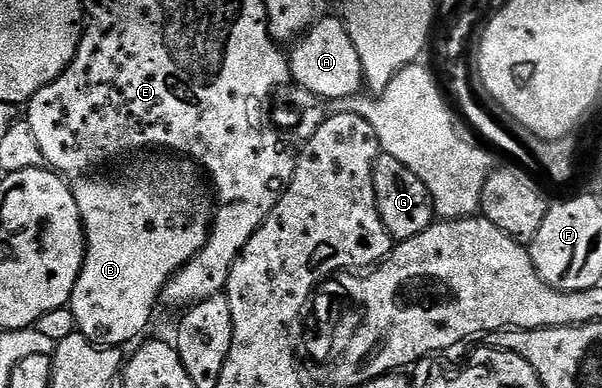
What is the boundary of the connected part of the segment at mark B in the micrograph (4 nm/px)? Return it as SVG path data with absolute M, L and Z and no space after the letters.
M185 157L166 158L170 159L150 159L135 175L115 183L90 179L94 177L73 180L74 200L82 218L82 233L86 236L86 256L68 308L75 318L77 334L99 347L121 348L122 343L132 342L149 325L166 282L200 253L210 236L212 191L203 172L197 163Z

